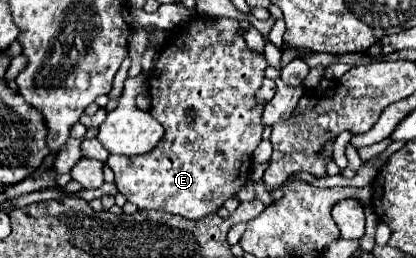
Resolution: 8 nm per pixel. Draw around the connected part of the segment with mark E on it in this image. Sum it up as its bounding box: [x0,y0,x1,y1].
[107,16,267,220]

